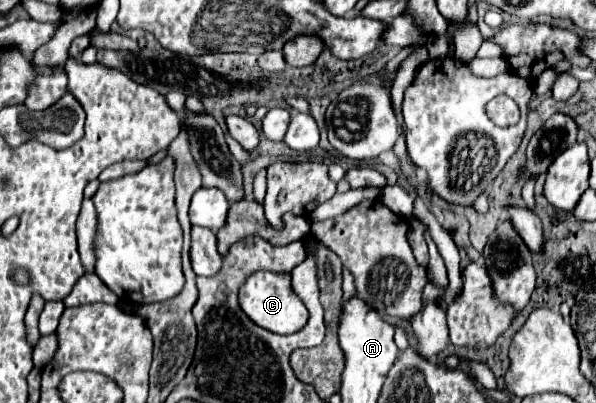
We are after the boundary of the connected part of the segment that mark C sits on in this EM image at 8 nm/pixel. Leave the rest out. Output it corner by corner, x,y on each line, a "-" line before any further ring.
254,272
238,292
238,302
242,312
260,328
270,330
274,334
294,334
308,322
308,310
292,292
290,274
274,274
274,272

